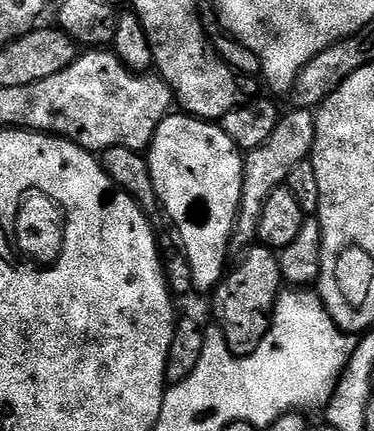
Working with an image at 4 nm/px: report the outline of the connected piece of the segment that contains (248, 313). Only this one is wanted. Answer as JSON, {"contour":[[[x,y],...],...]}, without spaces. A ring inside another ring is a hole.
{"contour":[[[253,245],[244,252],[237,264],[232,264],[225,278],[212,292],[213,315],[221,326],[220,338],[229,346],[232,355],[249,355],[267,337],[273,319],[273,307],[283,290],[278,252],[270,247]]]}

